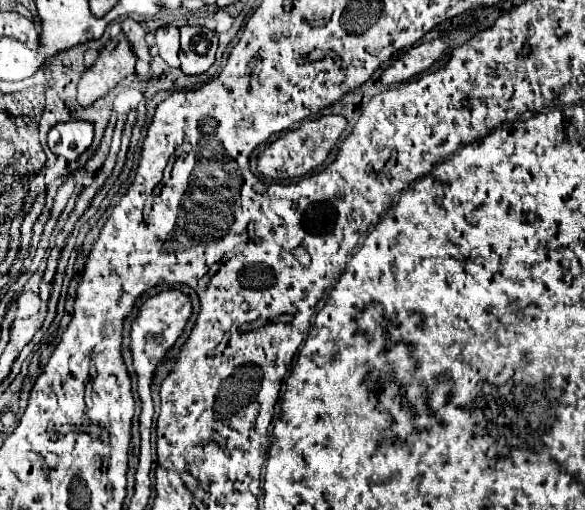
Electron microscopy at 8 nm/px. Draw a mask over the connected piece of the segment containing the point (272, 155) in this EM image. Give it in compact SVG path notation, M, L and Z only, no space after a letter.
M323 115L319 119L303 121L295 131L281 135L275 143L263 149L263 153L259 155L259 171L273 179L287 179L287 177L295 179L311 173L329 157L345 127L347 127L347 119L341 115Z

